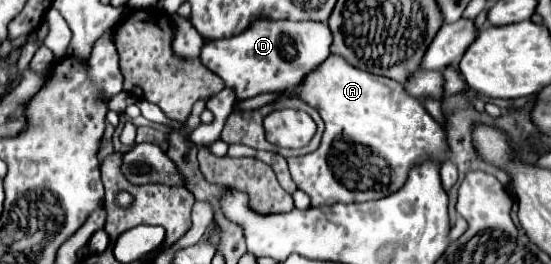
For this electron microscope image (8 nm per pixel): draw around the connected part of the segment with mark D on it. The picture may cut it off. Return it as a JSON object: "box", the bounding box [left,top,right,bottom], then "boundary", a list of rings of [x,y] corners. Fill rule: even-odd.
{"box":[200,21,332,99],"boundary":[[[254,21],[246,33],[234,39],[206,41],[200,61],[214,71],[226,87],[236,91],[238,99],[248,99],[260,93],[284,91],[284,87],[298,85],[310,69],[318,67],[322,59],[330,55],[332,33],[326,23],[320,21]]]}

